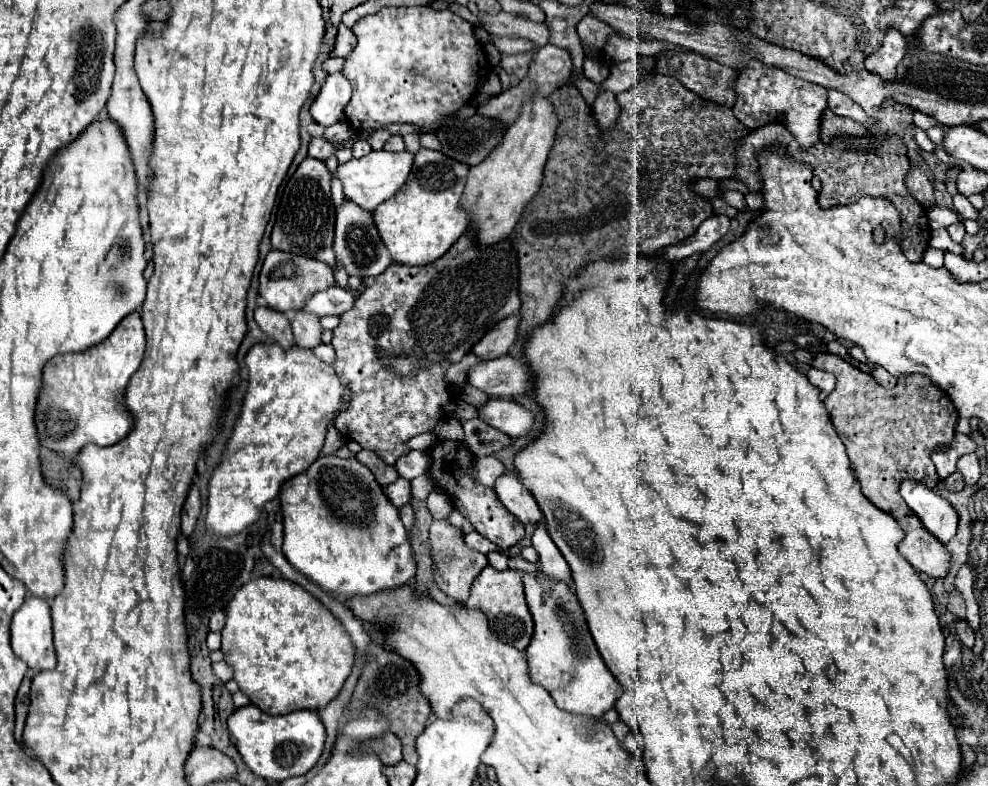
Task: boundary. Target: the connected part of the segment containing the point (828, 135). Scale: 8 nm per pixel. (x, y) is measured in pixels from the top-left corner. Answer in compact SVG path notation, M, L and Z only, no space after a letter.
M829 108L821 114L821 140L825 144L829 144L835 136L863 136L863 134L867 134L867 130L851 118L835 116Z

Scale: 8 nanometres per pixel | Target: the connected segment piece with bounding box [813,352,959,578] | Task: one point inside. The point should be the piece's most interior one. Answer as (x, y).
(889, 434)

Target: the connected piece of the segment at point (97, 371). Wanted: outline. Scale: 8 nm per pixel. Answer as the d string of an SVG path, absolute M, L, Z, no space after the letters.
M139 312L127 314L113 334L105 338L105 342L99 342L97 346L91 346L89 350L83 350L81 354L59 354L57 358L51 358L43 366L43 384L37 396L37 408L35 408L35 426L39 444L57 450L57 454L69 454L73 458L85 444L97 444L97 446L111 446L127 436L129 428L133 426L133 418L127 412L123 404L123 392L131 378L131 374L139 368L145 354L145 330Z

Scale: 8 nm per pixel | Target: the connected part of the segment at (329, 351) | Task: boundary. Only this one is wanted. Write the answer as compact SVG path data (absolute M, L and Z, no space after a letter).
M319 344L313 352L315 352L317 358L321 358L327 364L333 364L335 362L335 350L333 350L331 344Z

